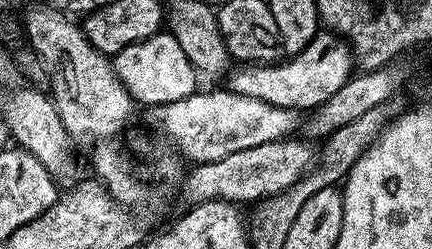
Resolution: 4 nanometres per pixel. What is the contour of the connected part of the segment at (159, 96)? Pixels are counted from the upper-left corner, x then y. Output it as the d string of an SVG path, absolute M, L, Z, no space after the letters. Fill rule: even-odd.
M159 33L120 49L112 56L112 62L116 77L120 77L130 98L138 105L147 103L150 109L187 99L200 87L200 76L194 70L192 61L188 61L184 49L180 49L180 41L176 41L176 37L169 33Z

